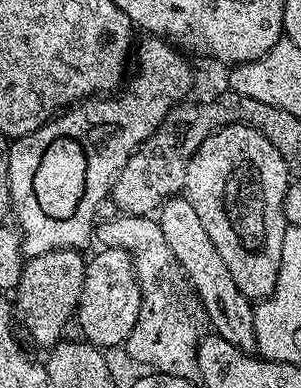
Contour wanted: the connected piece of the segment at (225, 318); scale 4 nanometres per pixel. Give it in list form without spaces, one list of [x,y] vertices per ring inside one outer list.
[[[185,197],[166,200],[156,218],[160,229],[164,229],[164,241],[168,241],[168,249],[172,249],[185,282],[194,286],[193,294],[202,304],[205,322],[214,326],[211,327],[213,334],[224,337],[224,341],[228,341],[228,345],[236,345],[236,349],[257,352],[255,304],[244,297],[240,289],[236,289],[236,281],[232,281],[228,265],[224,265],[220,253],[216,253],[216,245],[212,245],[212,237],[208,237],[208,232],[204,230],[196,209],[192,209],[190,200]]]

